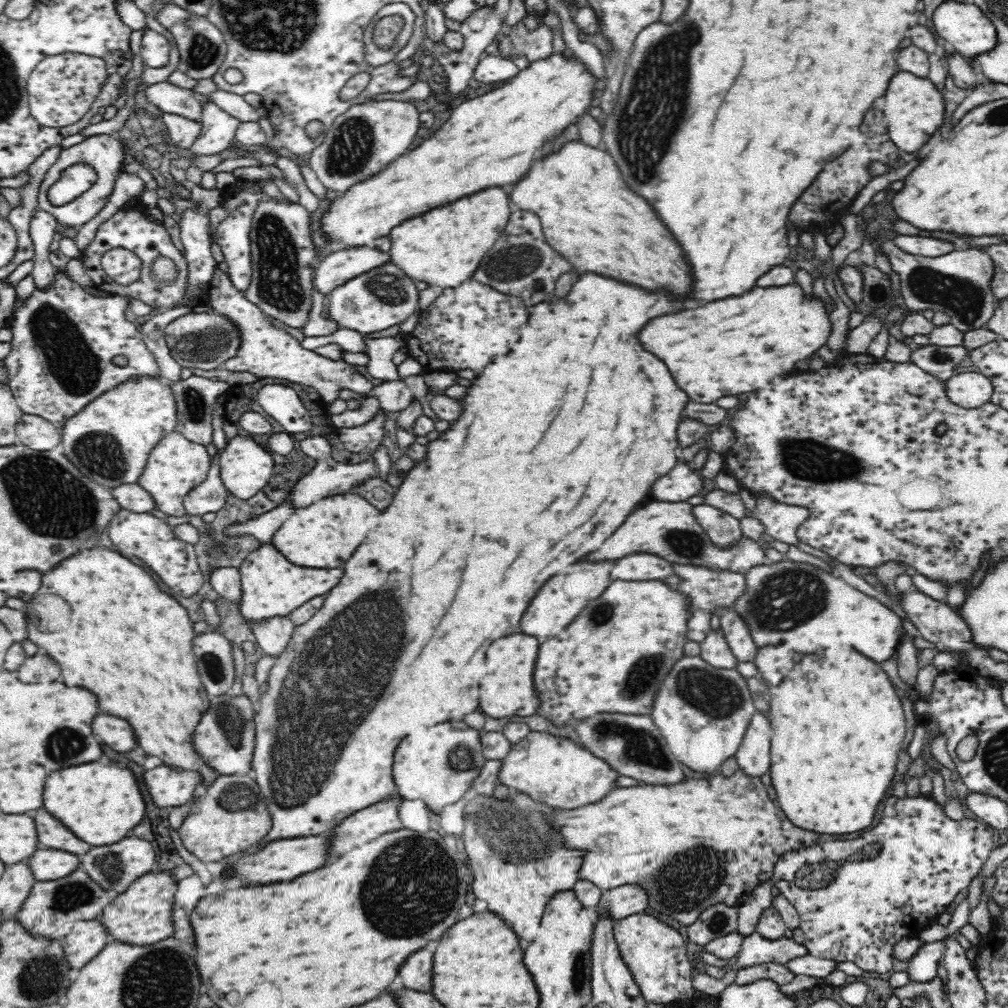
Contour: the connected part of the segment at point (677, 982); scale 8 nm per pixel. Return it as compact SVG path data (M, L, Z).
M642 912L617 920L612 932L620 958L624 959L648 1005L682 1004L693 998L692 964L678 931L660 918Z

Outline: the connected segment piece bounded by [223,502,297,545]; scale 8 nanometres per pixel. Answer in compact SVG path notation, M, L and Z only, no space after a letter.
M290 502L280 503L276 508L264 512L246 522L232 522L226 524L223 534L227 537L237 537L244 535L253 535L258 539L259 545L270 543L272 536L279 528L295 513L297 506Z

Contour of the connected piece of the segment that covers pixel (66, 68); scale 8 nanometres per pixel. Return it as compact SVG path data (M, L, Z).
M64 52L50 56L36 65L27 80L31 115L43 127L65 127L80 120L97 99L108 76L107 64L102 58Z

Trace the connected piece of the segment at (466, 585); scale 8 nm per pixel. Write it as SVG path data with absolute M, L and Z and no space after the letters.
M586 274L582 276L570 290L570 294L564 298L564 300L555 300L550 304L550 307L544 312L538 312L536 315L529 316L529 326L525 330L525 334L522 339L517 343L517 346L512 352L507 355L500 357L496 362L489 364L486 368L482 370L476 370L478 375L473 379L474 384L468 388L468 393L462 398L463 403L463 415L452 422L450 428L440 434L439 438L434 441L430 441L427 444L427 455L421 463L414 465L408 471L408 474L404 477L404 482L397 488L394 498L392 499L392 504L382 512L382 522L380 522L380 534L374 536L374 540L364 540L364 544L360 544L360 548L354 552L354 556L348 560L348 564L344 564L342 567L345 570L343 577L340 582L327 592L322 605L316 611L316 614L312 616L308 622L303 625L297 626L294 629L292 638L285 648L285 652L279 654L274 658L272 662L273 669L270 671L267 680L267 687L264 692L261 692L261 700L257 704L256 714L254 717L255 730L256 730L256 745L253 752L253 758L251 763L252 776L255 777L258 786L260 786L260 792L268 804L268 810L272 815L272 830L266 835L264 840L261 840L258 845L266 844L268 841L280 840L280 839L293 839L305 836L316 836L325 834L331 828L338 826L344 819L347 819L350 815L358 812L359 810L371 807L373 804L382 802L383 800L389 799L397 795L396 783L392 776L392 764L394 756L394 748L400 744L400 740L406 740L408 736L416 736L418 732L426 732L428 728L436 726L436 724L444 724L444 722L449 722L450 718L458 718L461 720L460 716L466 716L468 712L474 712L481 709L480 706L480 693L473 693L474 688L478 688L476 684L480 684L480 676L482 672L478 668L482 668L482 660L484 660L484 652L488 652L490 644L496 640L496 638L504 638L508 634L516 634L516 632L522 632L520 630L520 618L522 614L526 612L530 600L536 596L536 592L544 586L548 586L548 580L552 580L552 576L558 576L558 572L562 568L568 568L570 564L574 564L578 558L586 556L588 552L594 552L596 548L600 548L600 544L628 518L628 514L632 510L636 510L650 494L650 486L654 484L656 478L664 476L666 472L670 472L676 464L678 464L678 458L676 458L676 448L678 448L678 441L676 441L676 428L680 424L682 417L682 406L688 404L688 396L676 386L674 378L670 376L666 364L662 360L658 360L656 356L644 352L642 344L638 342L638 332L640 328L654 316L662 316L666 312L676 312L682 308L686 300L676 300L676 298L670 298L666 296L664 292L656 292L656 294L648 294L640 288L634 288L634 286L628 286L628 284L620 284L612 278L604 278L604 276L596 276L596 274Z

